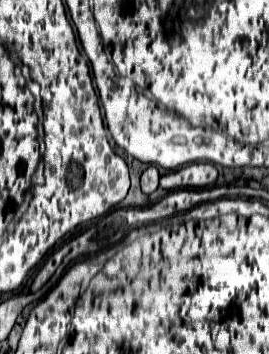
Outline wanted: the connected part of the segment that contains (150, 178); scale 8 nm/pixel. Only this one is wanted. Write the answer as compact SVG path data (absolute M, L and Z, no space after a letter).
M148 166L148 168L142 172L142 192L144 192L144 194L152 194L152 192L158 188L158 180L160 180L158 168L156 168L156 166Z

